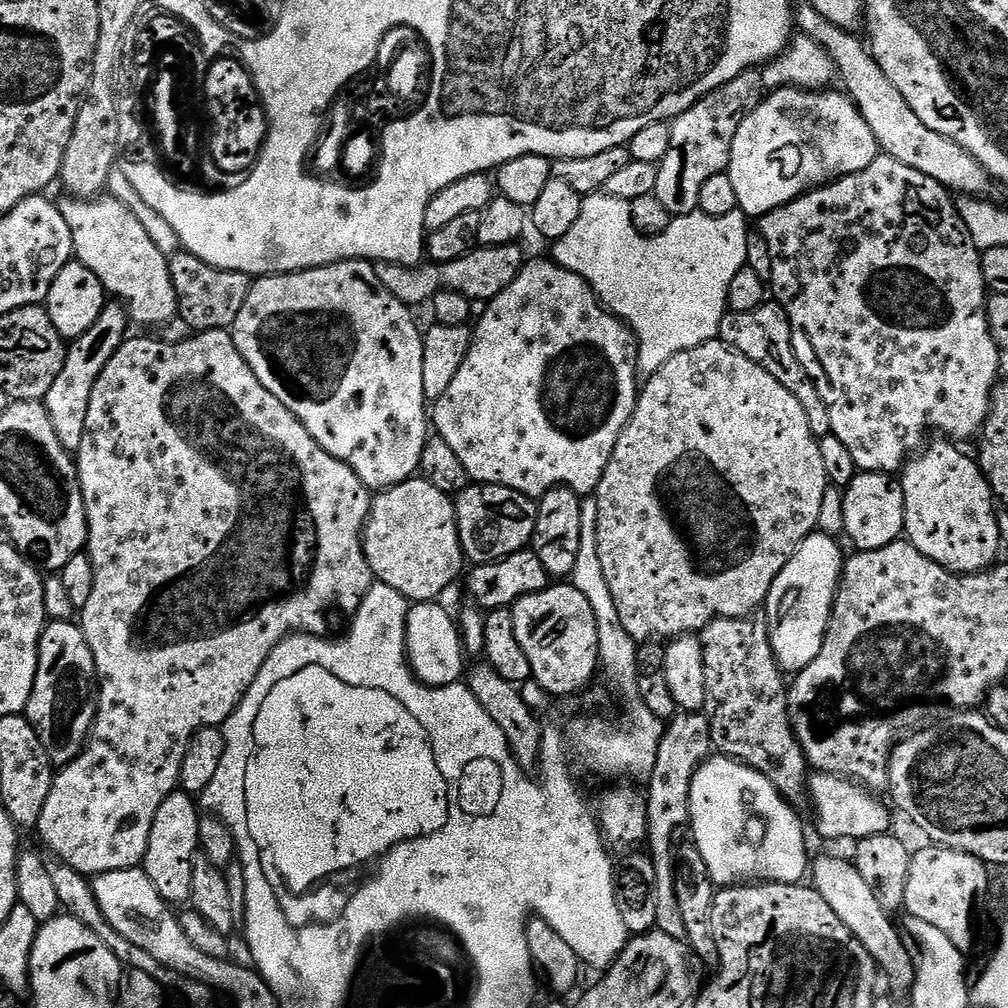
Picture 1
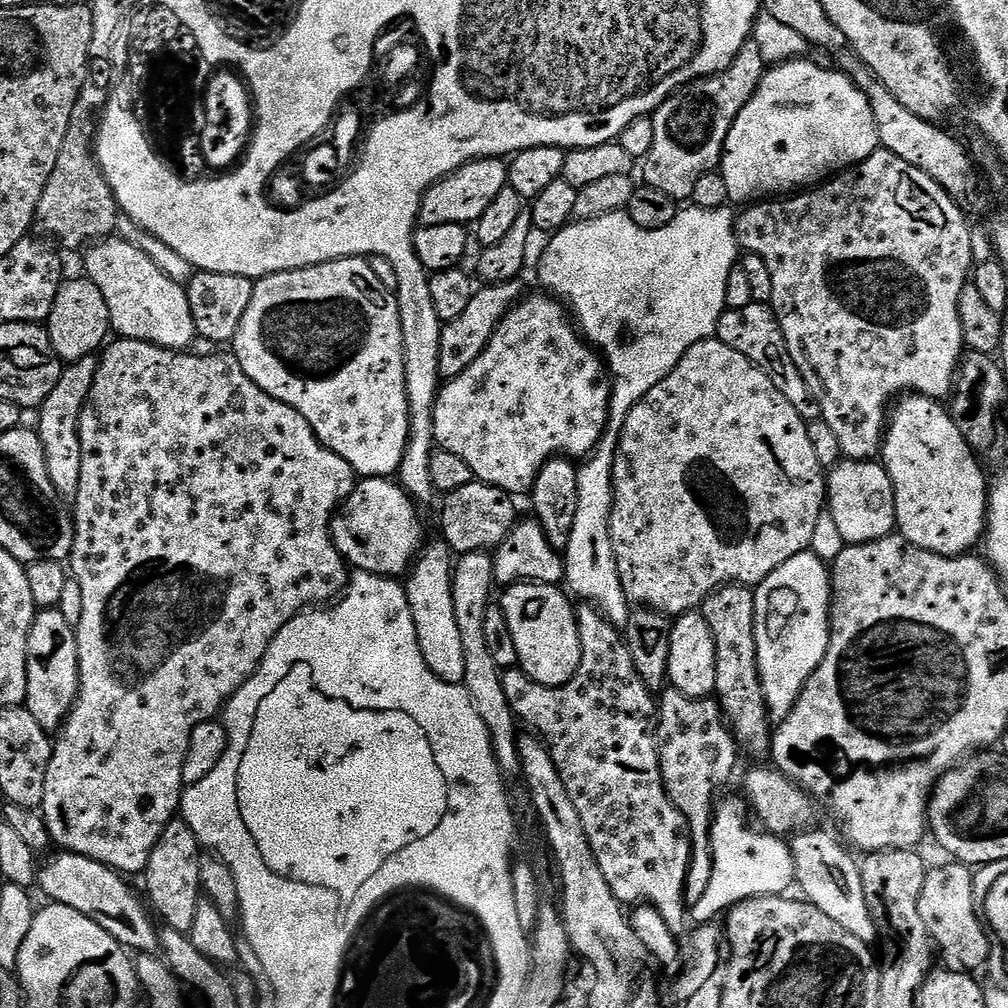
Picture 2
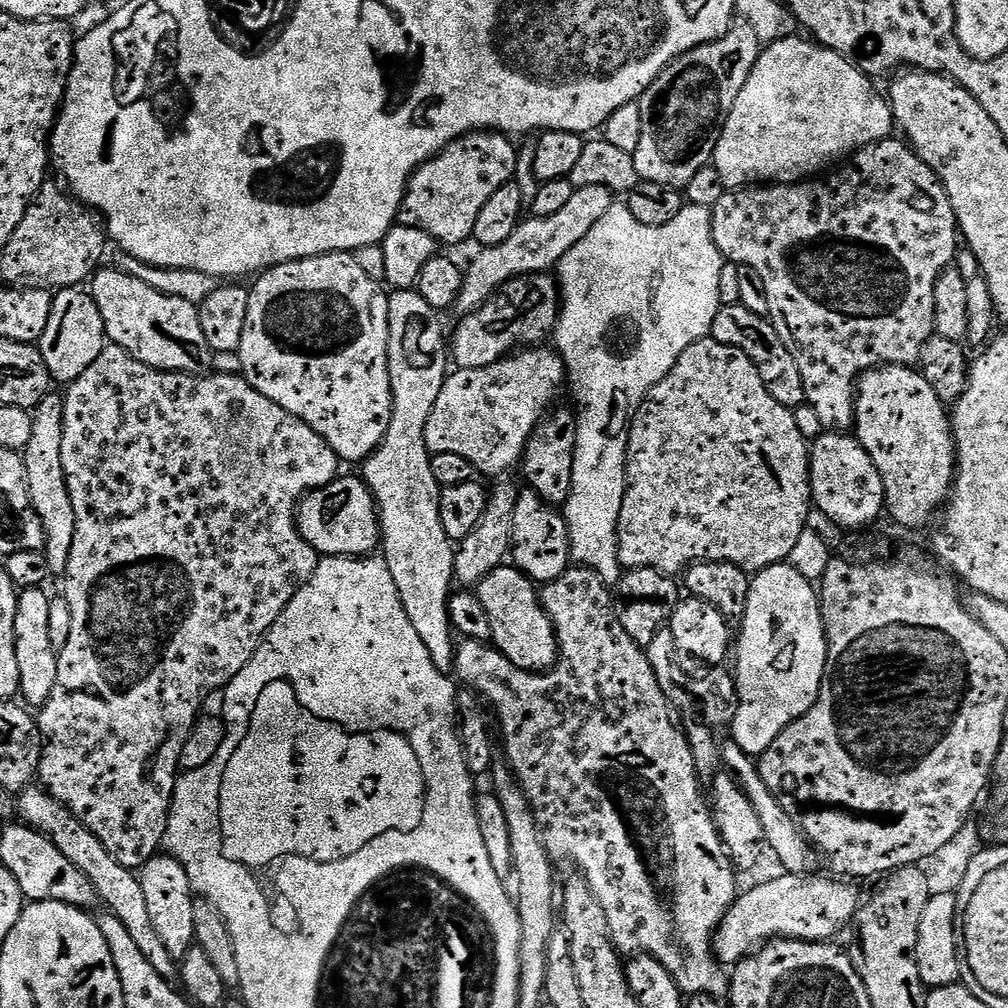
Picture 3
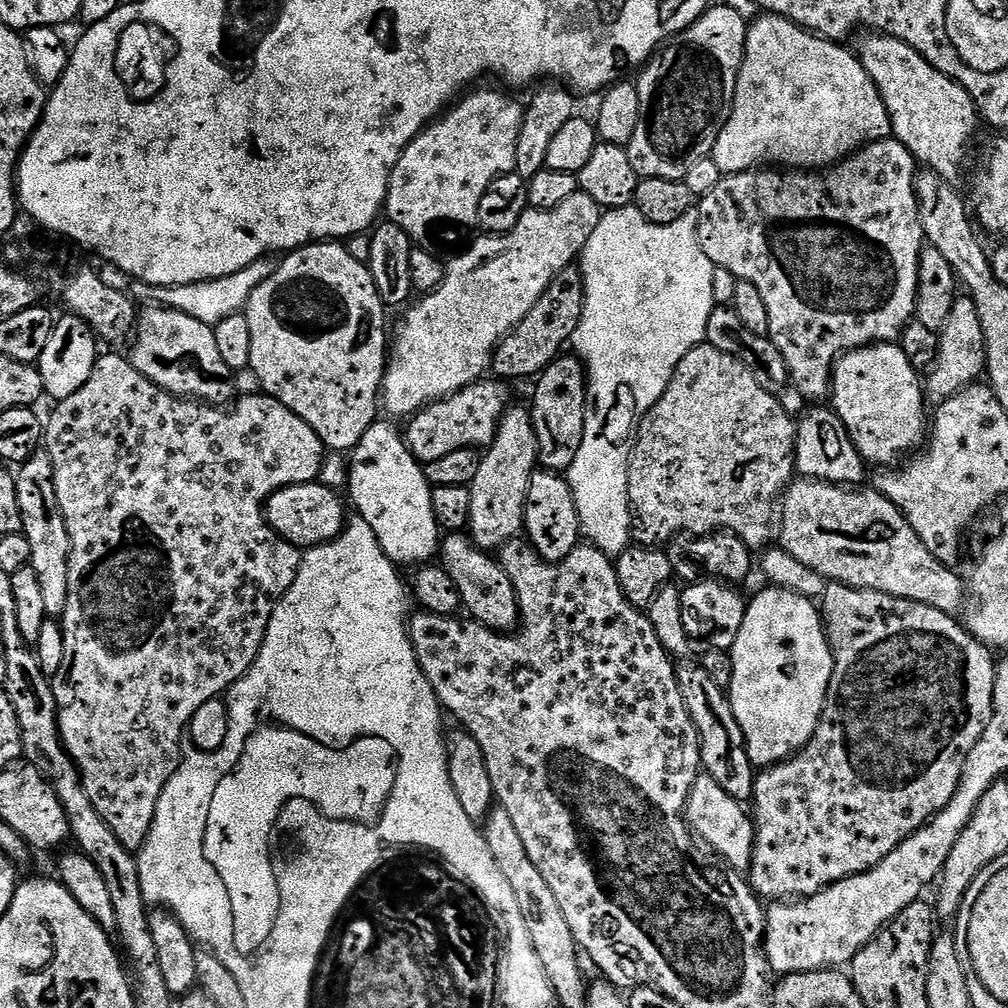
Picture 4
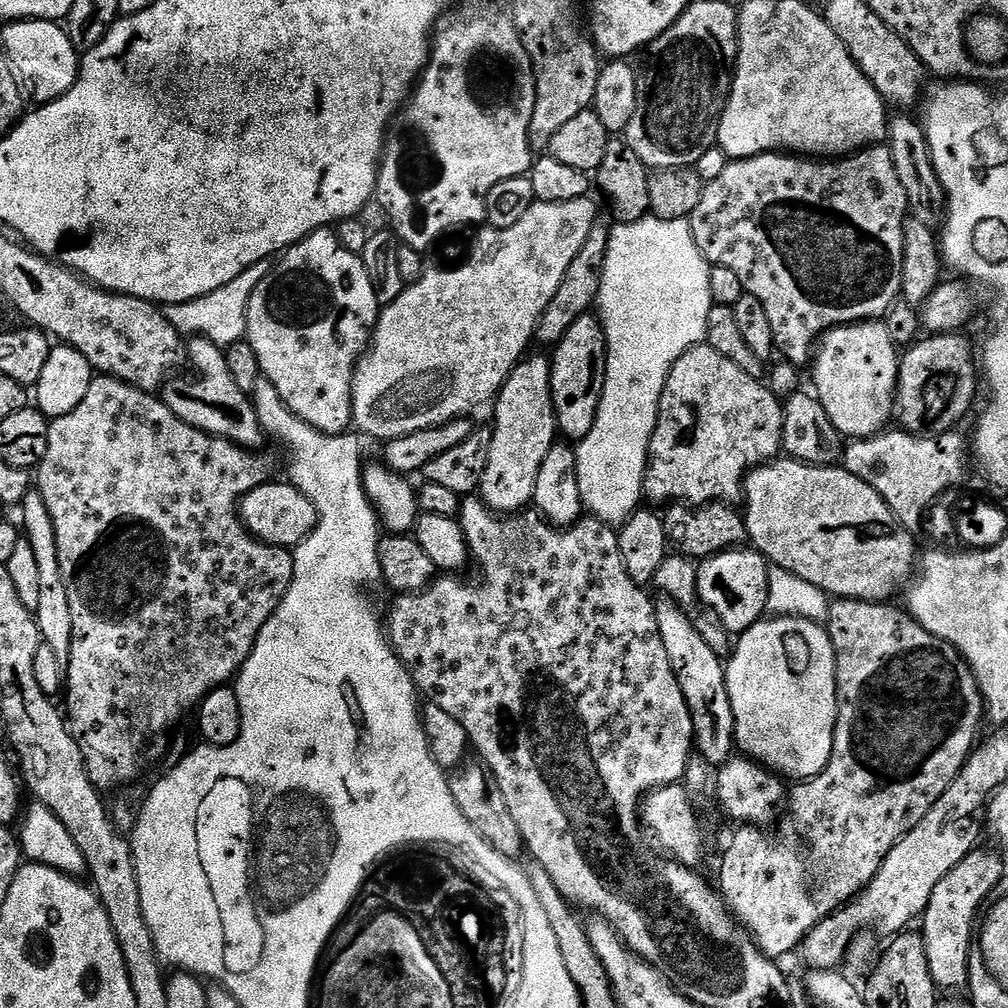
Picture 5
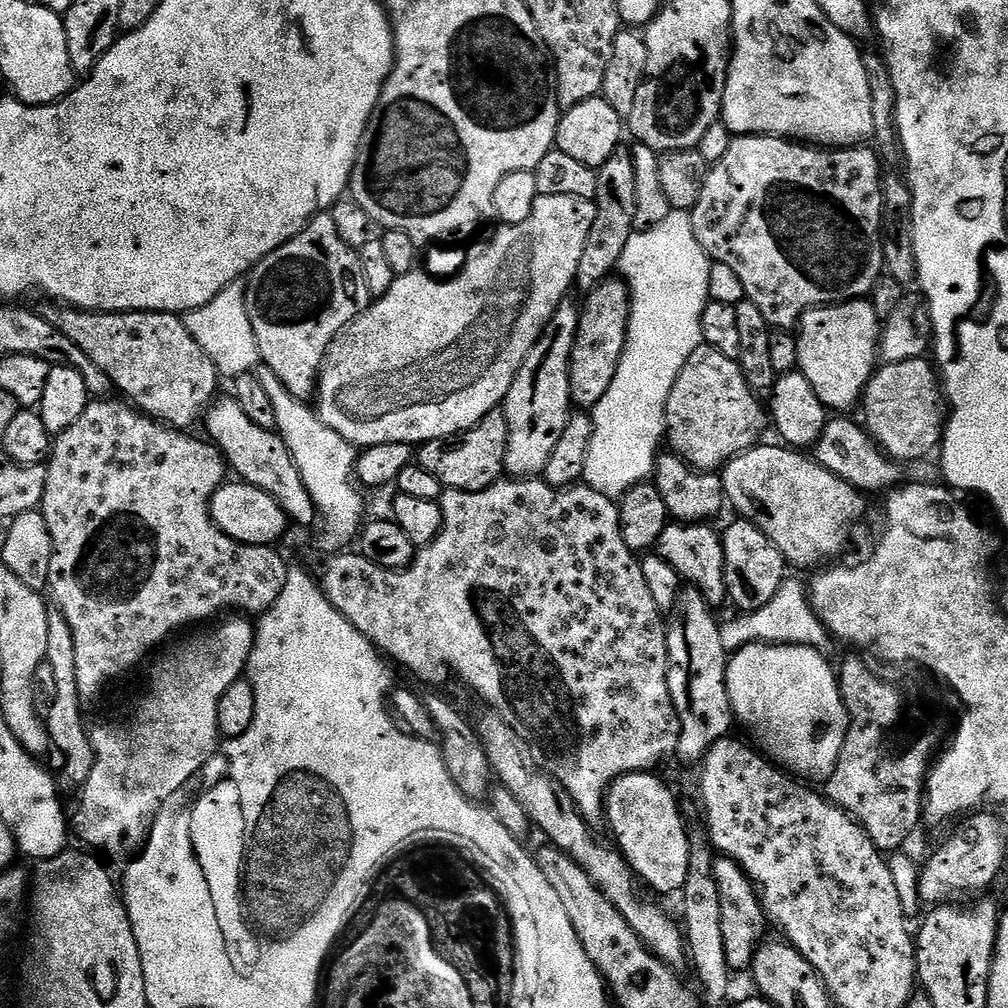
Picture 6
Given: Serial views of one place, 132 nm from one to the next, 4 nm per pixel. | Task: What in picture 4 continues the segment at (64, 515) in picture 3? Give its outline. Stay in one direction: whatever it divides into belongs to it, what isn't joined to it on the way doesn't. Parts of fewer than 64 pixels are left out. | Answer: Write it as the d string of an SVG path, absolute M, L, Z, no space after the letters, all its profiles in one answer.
M47 450L33 454L25 464L19 465L16 477L18 510L22 514L24 537L30 542L30 567L38 574L42 585L42 599L49 618L63 617L66 598L70 594L70 534L58 506L58 490L54 490L54 462Z

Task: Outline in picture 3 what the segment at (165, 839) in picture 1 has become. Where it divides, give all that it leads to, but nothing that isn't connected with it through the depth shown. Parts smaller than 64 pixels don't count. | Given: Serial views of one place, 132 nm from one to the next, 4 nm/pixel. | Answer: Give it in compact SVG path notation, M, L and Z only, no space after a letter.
M157 854L146 862L138 872L142 882L142 895L146 898L146 910L156 931L162 938L165 950L172 955L173 961L179 962L196 943L194 934L194 902L197 897L192 891L192 883L186 870L171 854Z

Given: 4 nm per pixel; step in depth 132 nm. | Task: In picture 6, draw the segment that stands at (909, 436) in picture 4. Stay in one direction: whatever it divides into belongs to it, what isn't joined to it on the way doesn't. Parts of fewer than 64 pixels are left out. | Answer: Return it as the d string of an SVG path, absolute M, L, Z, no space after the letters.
M867 299L809 308L801 316L795 333L798 371L810 382L825 409L848 414L859 405L864 388L878 367L881 331L882 322Z

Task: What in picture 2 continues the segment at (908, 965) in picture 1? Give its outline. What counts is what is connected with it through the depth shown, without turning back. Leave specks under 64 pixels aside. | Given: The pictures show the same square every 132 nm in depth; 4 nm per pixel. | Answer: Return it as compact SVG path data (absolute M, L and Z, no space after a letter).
M805 830L793 835L790 840L796 871L795 883L798 888L800 884L804 891L803 899L822 910L826 918L834 918L834 922L838 922L842 930L854 934L854 938L865 942L877 939L876 923L866 906L866 894L862 894L862 874L857 857L843 843L840 845L830 833L816 831Z

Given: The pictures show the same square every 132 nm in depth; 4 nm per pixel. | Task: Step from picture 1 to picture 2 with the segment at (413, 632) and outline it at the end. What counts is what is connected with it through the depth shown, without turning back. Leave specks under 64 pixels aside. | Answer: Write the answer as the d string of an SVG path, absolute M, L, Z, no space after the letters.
M443 539L425 543L406 576L406 591L414 626L418 634L418 646L426 666L442 682L463 684L466 674L466 658L462 655L462 638L458 635L458 622L454 619L452 597L452 570L454 553Z

